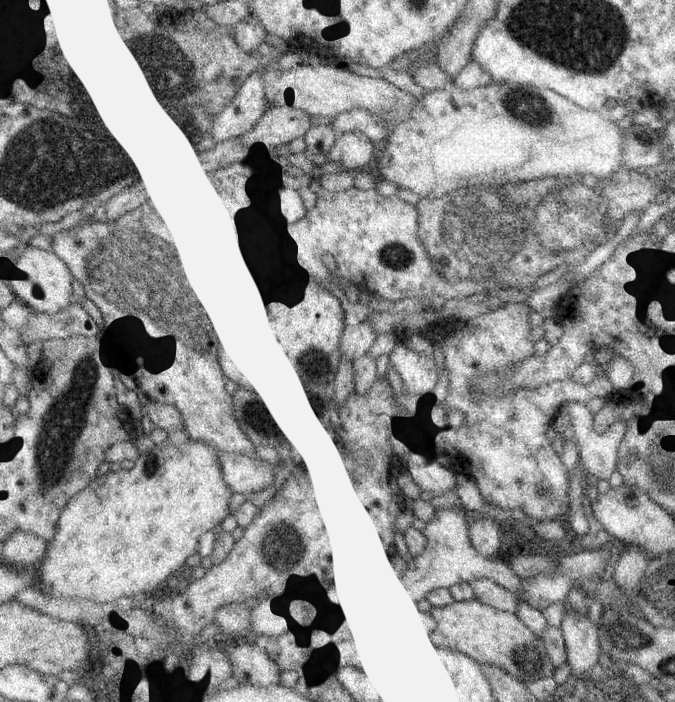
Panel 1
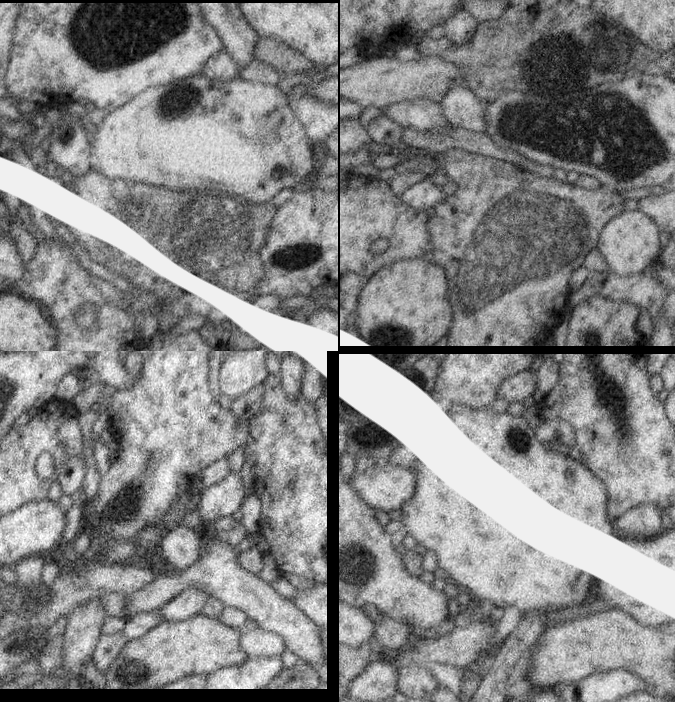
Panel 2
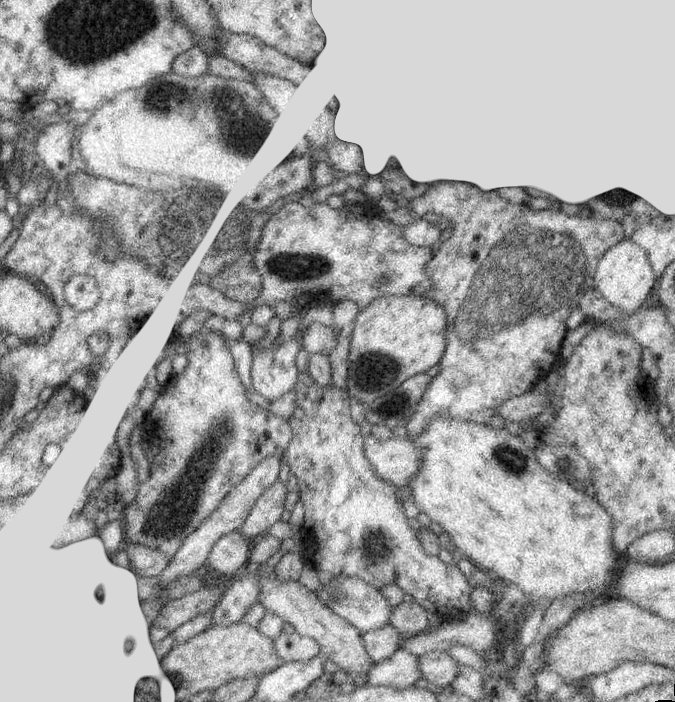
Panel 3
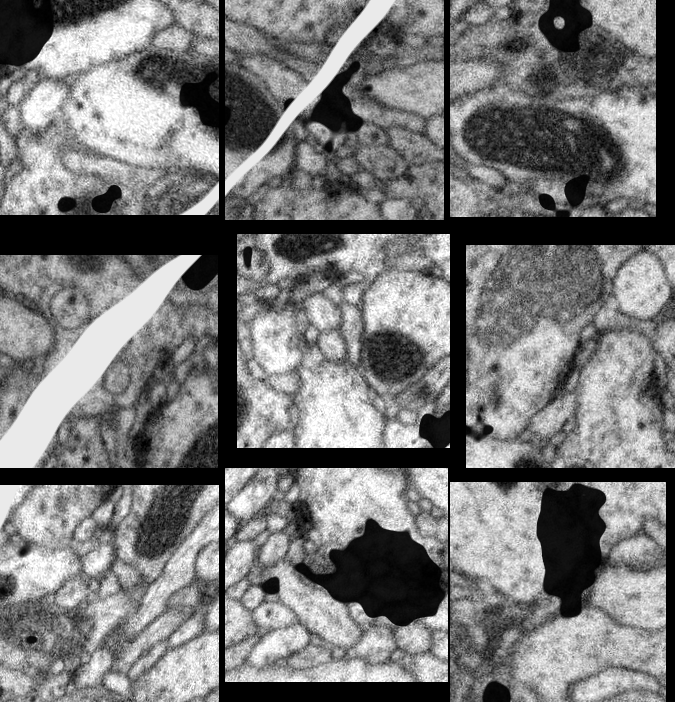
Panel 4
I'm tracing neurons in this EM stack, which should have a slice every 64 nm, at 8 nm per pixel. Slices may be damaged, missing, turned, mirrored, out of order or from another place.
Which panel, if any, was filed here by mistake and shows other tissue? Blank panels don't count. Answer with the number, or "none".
none

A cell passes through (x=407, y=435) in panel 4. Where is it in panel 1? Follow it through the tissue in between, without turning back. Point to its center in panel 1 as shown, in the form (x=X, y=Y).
(x=247, y=474)

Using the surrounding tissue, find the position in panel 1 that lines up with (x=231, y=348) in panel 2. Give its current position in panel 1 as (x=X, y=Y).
(x=445, y=327)

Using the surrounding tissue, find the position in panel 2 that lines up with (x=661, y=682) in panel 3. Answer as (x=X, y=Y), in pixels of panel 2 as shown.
(x=630, y=687)

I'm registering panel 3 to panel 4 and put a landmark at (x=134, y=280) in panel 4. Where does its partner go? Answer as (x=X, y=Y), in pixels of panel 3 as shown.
(x=146, y=264)

